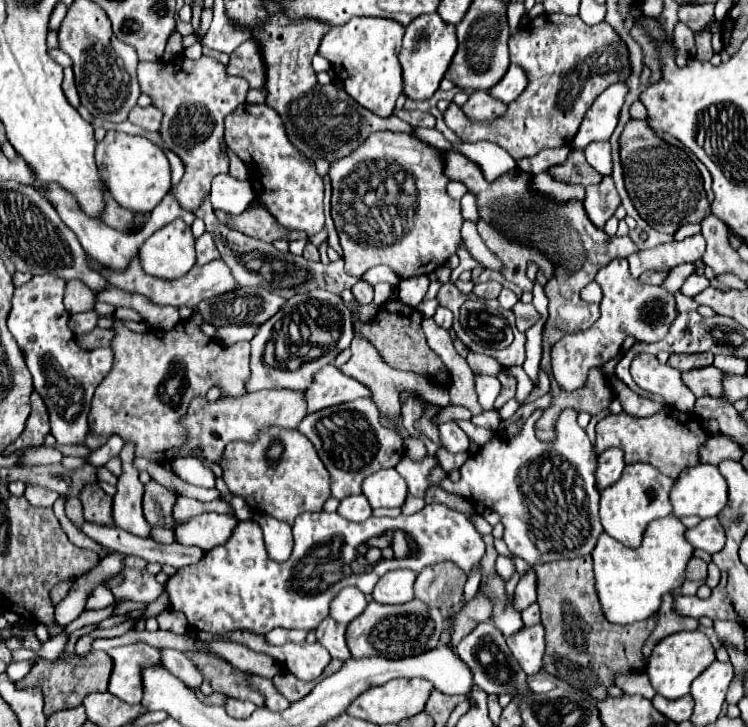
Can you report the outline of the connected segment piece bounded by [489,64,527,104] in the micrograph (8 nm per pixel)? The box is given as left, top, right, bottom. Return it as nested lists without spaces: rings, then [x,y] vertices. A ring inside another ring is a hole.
[[[511,64],[509,70],[507,70],[507,74],[489,90],[489,94],[495,100],[503,102],[503,104],[511,104],[525,90],[525,86],[527,86],[525,72],[519,66]]]

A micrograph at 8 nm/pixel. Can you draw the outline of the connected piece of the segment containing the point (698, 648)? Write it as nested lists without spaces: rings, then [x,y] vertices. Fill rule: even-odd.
[[[675,632],[667,638],[663,638],[661,642],[655,644],[649,662],[647,662],[647,674],[651,680],[651,686],[655,688],[657,694],[675,700],[675,698],[683,698],[685,694],[689,694],[689,686],[691,682],[709,668],[709,664],[715,662],[715,650],[709,642],[709,638],[699,632]]]

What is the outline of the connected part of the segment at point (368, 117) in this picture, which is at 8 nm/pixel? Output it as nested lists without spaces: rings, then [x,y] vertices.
[[[275,12],[271,14],[271,20],[267,20],[267,26],[263,26],[263,30],[255,30],[253,34],[253,38],[261,44],[267,66],[267,104],[271,104],[283,118],[291,142],[311,160],[321,156],[333,162],[351,154],[351,150],[355,150],[355,146],[359,146],[359,142],[363,142],[363,138],[371,132],[391,130],[411,134],[411,126],[397,116],[379,118],[347,94],[343,98],[331,96],[335,94],[331,90],[333,86],[321,86],[317,82],[311,63],[327,30],[329,28],[319,26],[319,22],[291,22],[291,18]]]

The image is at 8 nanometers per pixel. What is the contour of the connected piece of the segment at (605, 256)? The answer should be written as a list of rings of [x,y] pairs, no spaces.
[[[447,152],[447,176],[451,180],[463,182],[467,190],[477,198],[479,218],[493,228],[499,228],[503,236],[513,242],[531,246],[543,252],[555,266],[555,274],[551,278],[551,304],[549,318],[543,328],[543,358],[539,370],[548,370],[549,348],[553,342],[563,338],[565,334],[577,334],[587,330],[599,318],[599,304],[589,304],[581,300],[581,290],[593,282],[599,268],[603,268],[613,258],[627,258],[637,252],[637,246],[627,238],[617,238],[605,234],[605,230],[591,224],[585,214],[583,202],[569,200],[565,204],[555,204],[549,196],[539,194],[531,188],[531,174],[523,170],[509,170],[493,182],[487,182],[481,168],[459,152]]]

